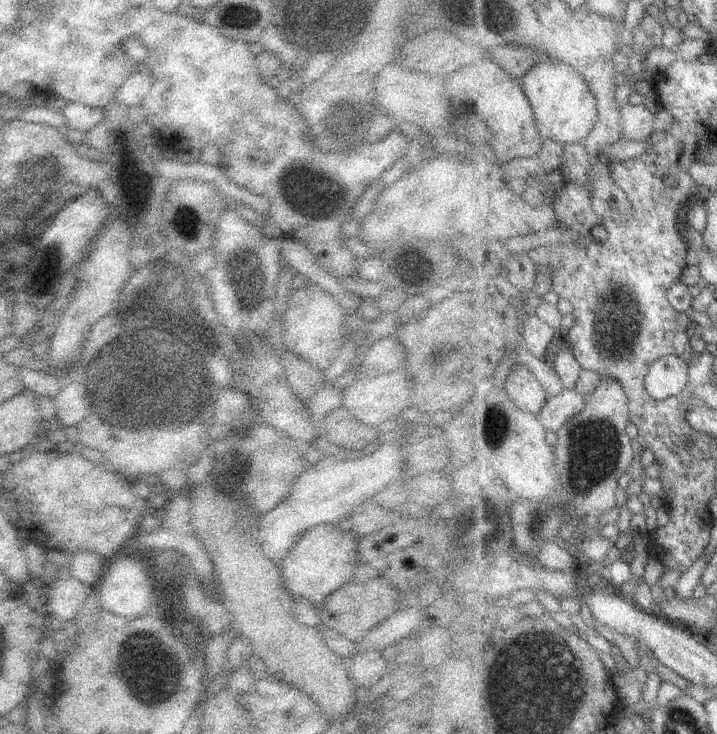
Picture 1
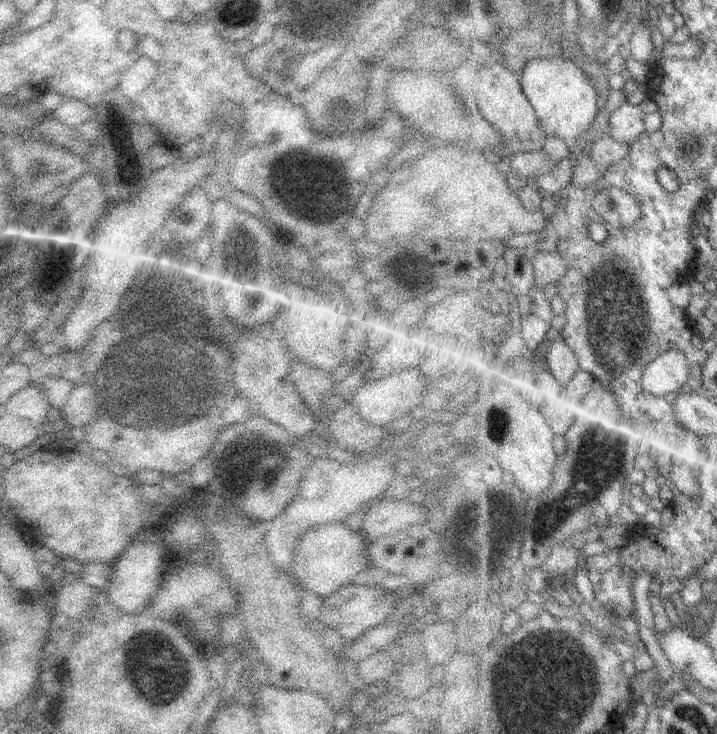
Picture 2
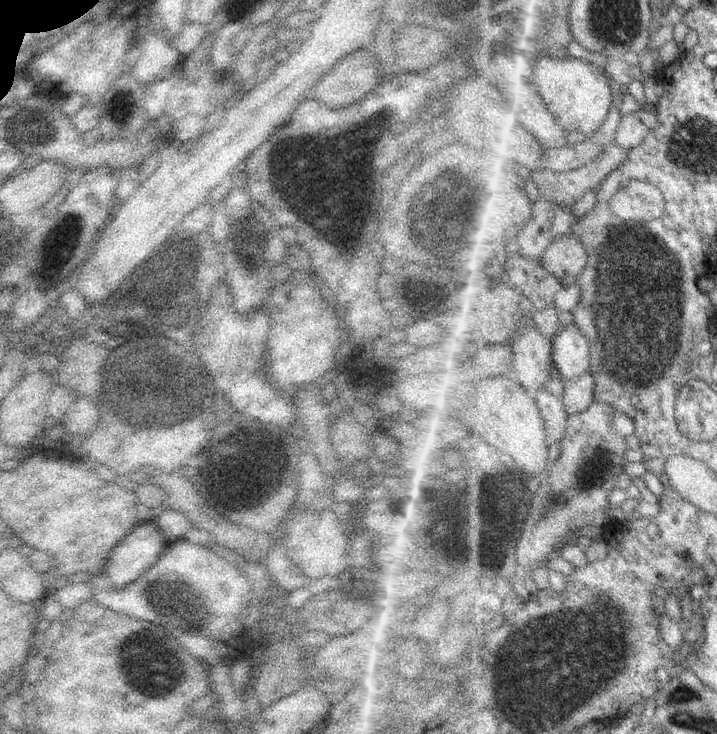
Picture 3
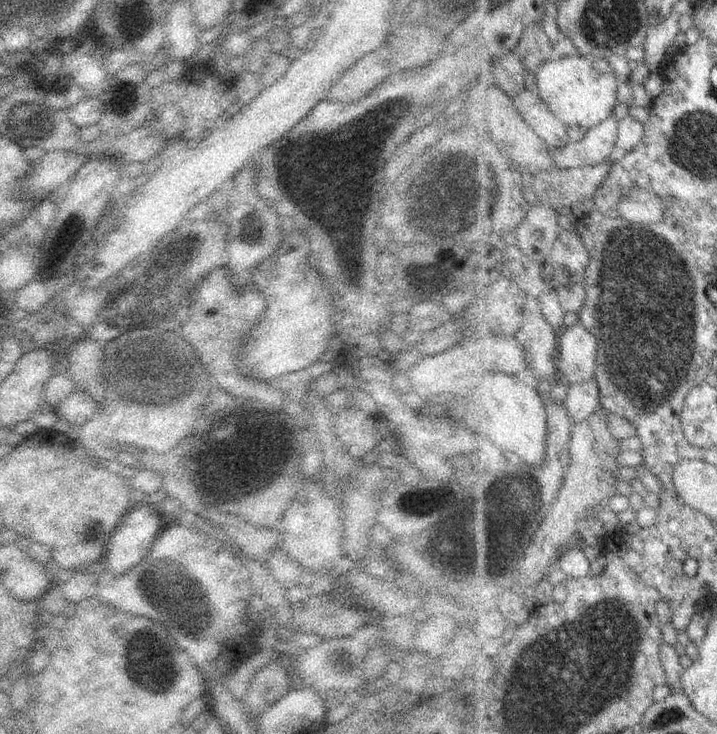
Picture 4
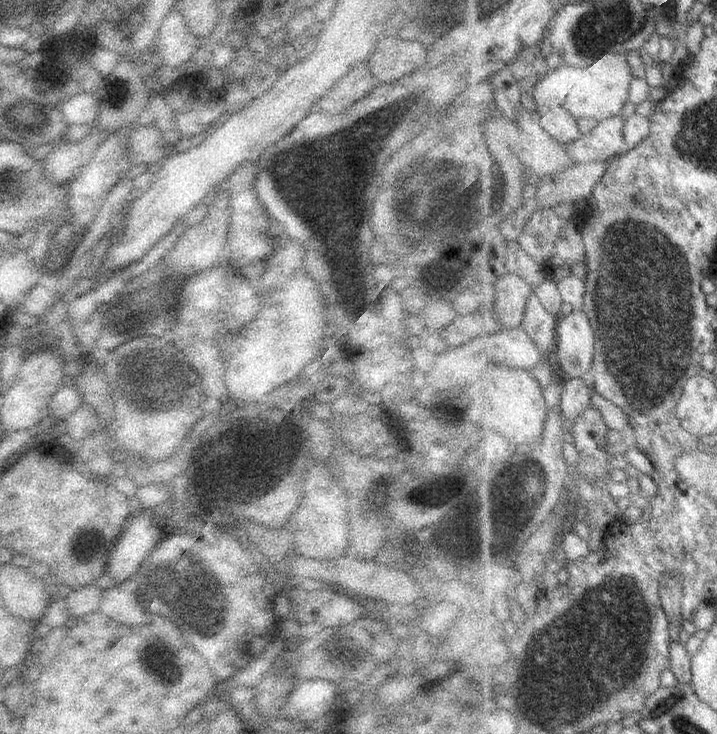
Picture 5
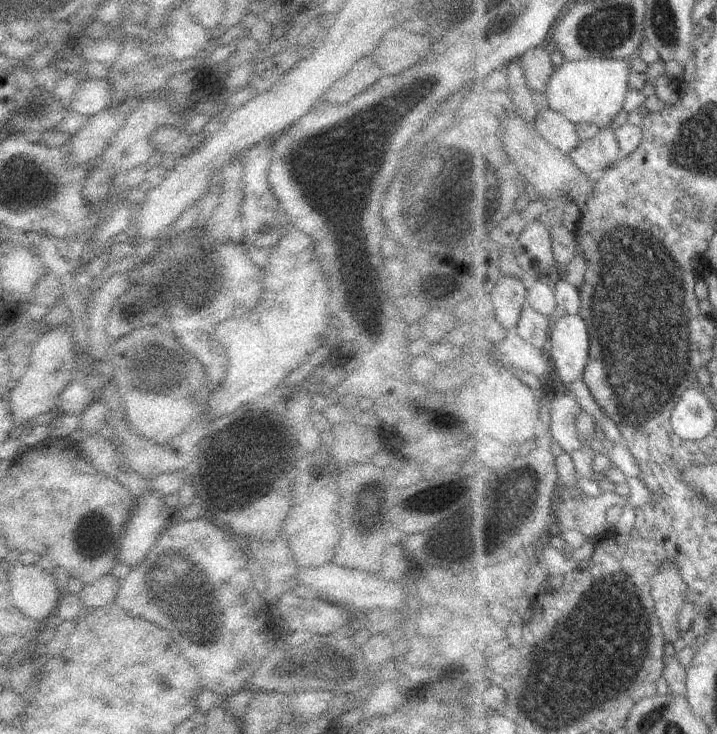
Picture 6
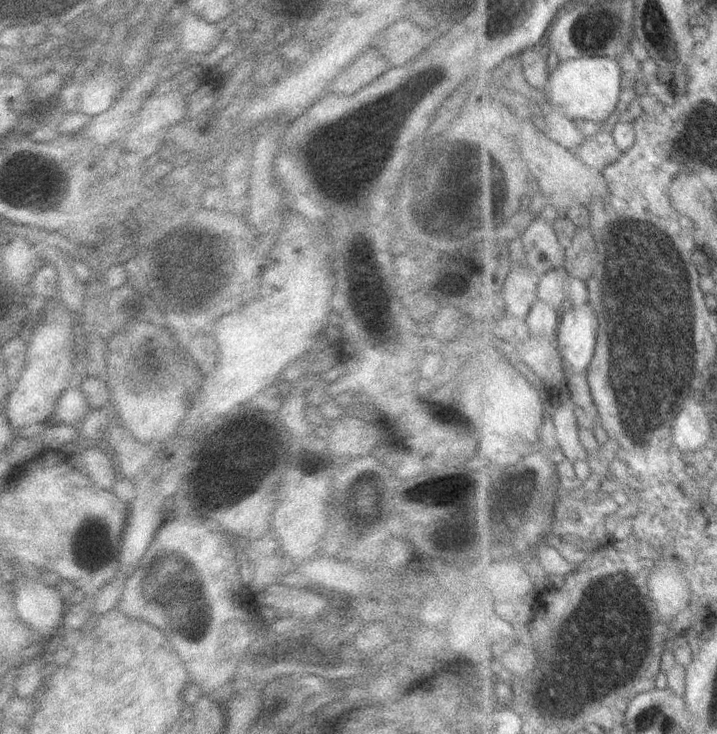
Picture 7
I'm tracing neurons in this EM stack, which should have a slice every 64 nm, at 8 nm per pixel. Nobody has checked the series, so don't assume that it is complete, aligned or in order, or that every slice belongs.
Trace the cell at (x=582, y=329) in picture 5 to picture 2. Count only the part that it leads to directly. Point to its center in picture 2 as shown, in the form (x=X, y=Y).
(x=562, y=361)

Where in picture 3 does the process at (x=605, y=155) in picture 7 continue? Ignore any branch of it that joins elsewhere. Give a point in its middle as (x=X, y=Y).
(x=569, y=159)

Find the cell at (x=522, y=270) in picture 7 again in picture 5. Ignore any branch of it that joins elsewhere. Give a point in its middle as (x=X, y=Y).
(x=514, y=291)

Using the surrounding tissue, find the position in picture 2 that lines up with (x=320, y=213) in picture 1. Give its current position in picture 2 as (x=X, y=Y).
(x=315, y=211)

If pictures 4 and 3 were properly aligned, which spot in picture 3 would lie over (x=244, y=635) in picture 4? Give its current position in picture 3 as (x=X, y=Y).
(x=250, y=637)

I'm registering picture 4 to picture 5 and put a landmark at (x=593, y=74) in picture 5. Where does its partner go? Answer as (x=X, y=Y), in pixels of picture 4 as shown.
(x=584, y=80)

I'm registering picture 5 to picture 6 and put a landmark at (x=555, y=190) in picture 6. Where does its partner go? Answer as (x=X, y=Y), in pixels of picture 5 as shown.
(x=562, y=182)

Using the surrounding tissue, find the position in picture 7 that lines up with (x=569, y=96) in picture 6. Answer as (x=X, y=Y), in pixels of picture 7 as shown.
(x=566, y=94)

